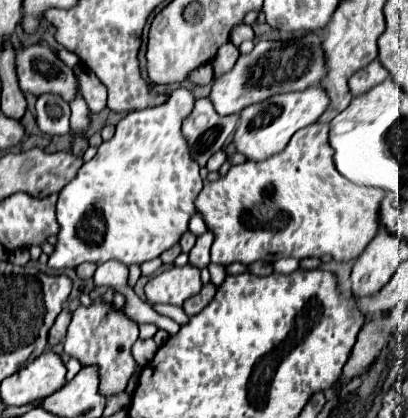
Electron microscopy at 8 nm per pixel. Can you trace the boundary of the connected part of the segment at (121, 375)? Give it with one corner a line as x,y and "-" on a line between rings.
96,299
90,307
78,307
72,313
72,323
68,327
68,335
64,339
64,353
76,357
82,367
96,365
100,377
100,395
112,397
122,393
130,381
138,373
138,363
134,361
130,347
138,339
138,325
130,321
124,313
120,313
114,305
104,305
102,299

